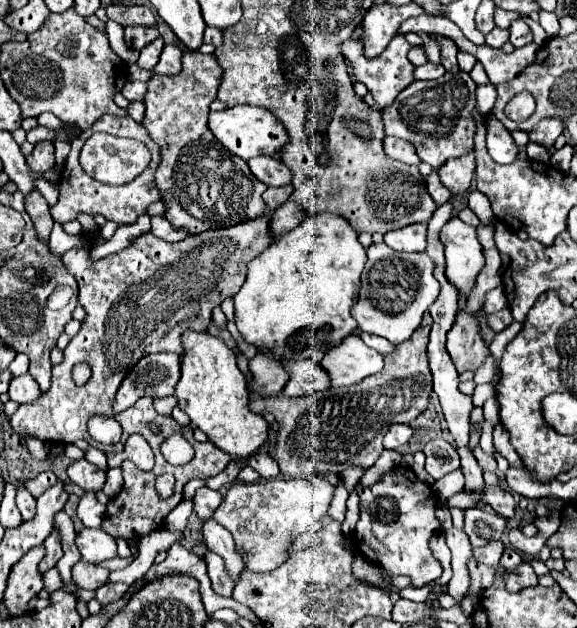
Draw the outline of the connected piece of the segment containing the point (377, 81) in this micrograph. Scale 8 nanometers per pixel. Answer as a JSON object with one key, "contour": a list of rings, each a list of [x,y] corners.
{"contour":[[[357,28],[357,30],[353,32],[353,38],[351,38],[351,40],[347,40],[347,42],[341,44],[343,56],[353,64],[353,74],[355,74],[355,78],[369,88],[369,92],[373,94],[375,104],[377,104],[379,110],[383,110],[385,106],[391,106],[391,104],[395,102],[397,94],[399,94],[401,90],[405,90],[405,88],[413,82],[413,68],[415,68],[415,66],[407,60],[409,48],[411,48],[411,46],[409,46],[409,42],[405,40],[405,36],[397,34],[379,58],[369,60],[369,58],[365,58],[363,52],[361,52],[361,28]]]}

